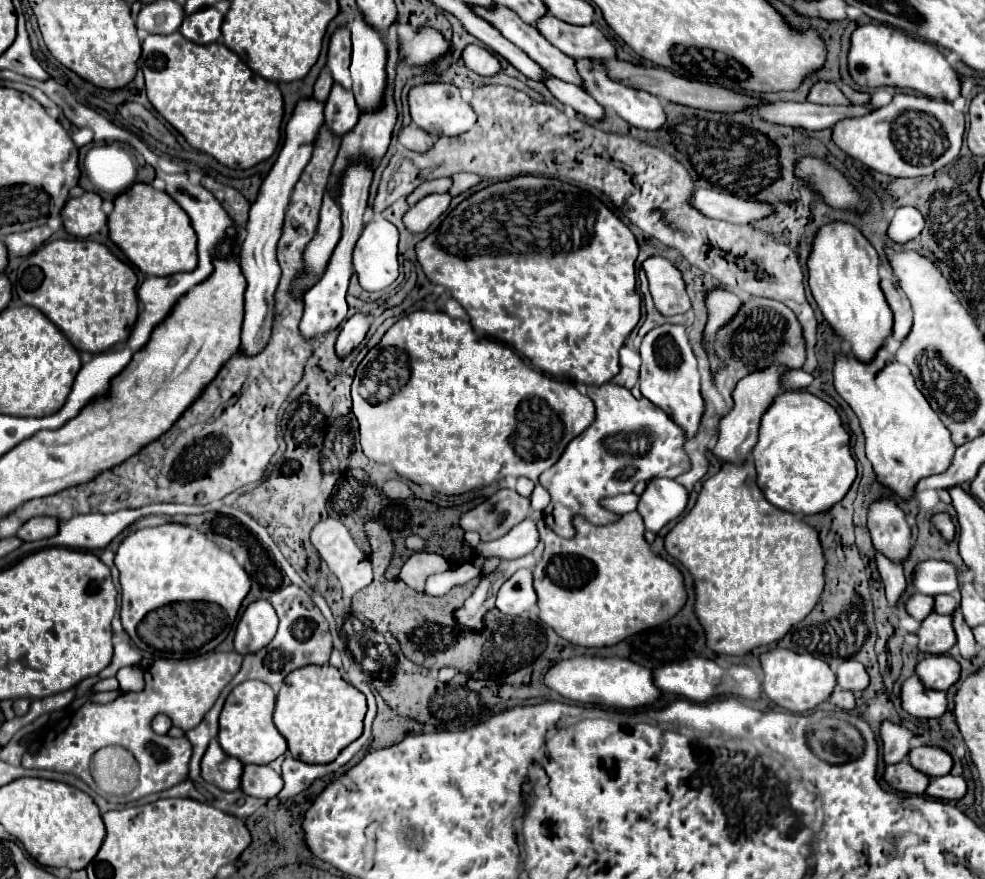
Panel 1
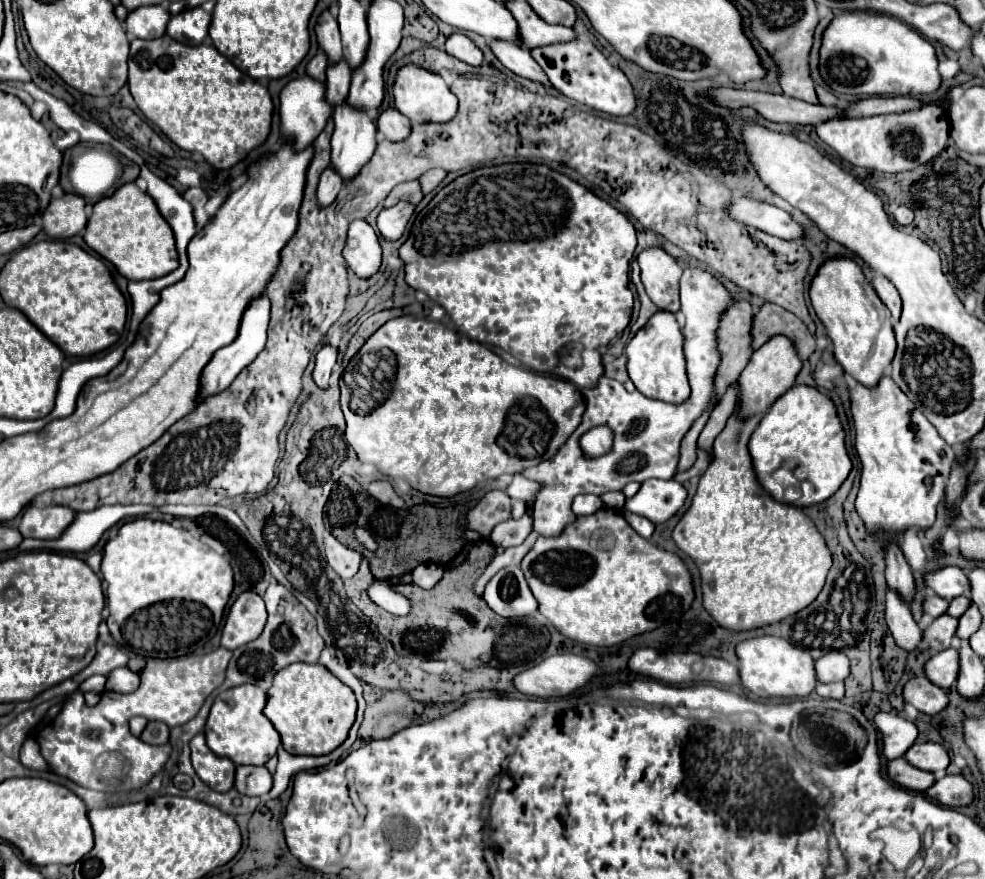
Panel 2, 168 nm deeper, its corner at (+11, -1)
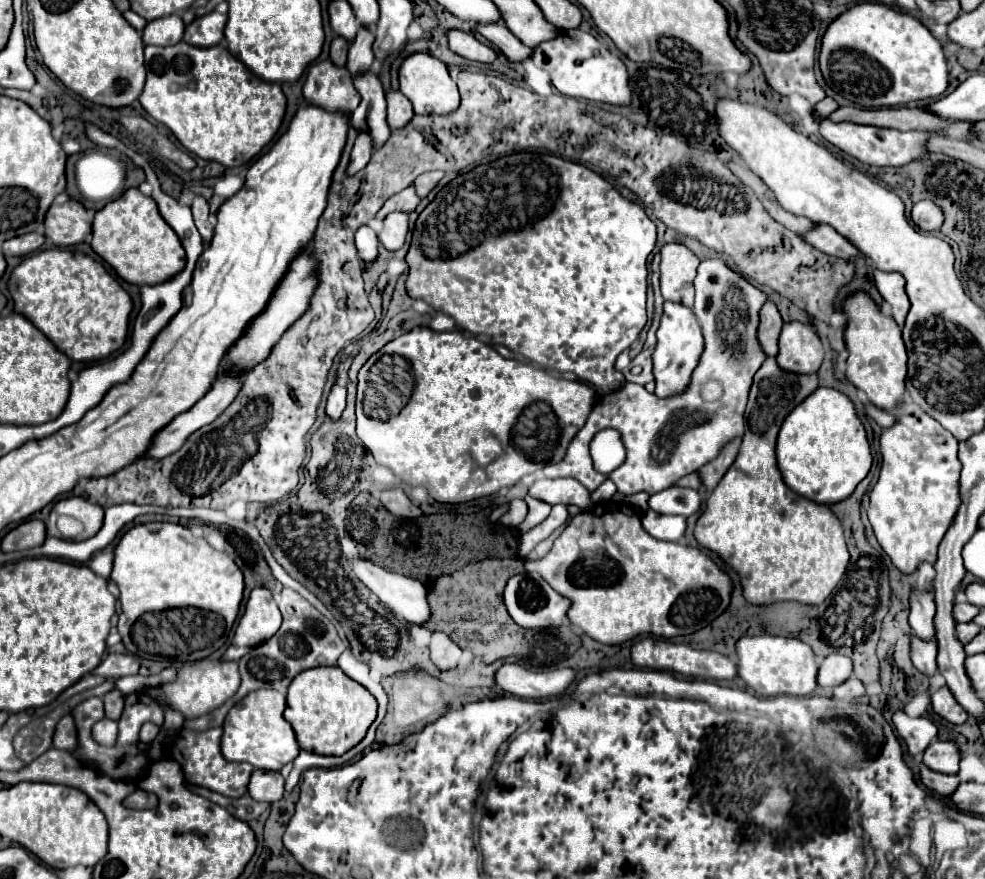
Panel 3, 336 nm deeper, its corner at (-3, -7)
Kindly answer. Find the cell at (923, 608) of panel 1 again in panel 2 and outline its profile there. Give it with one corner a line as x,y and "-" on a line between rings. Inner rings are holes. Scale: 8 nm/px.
929,593
927,599
923,601
923,611
929,613
931,617
939,617
939,615
947,613
947,609
949,609
949,601
935,595
935,593

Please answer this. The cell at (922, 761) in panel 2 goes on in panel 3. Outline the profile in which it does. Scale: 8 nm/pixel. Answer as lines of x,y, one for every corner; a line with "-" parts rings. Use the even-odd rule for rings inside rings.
933,741
925,753
923,763
937,773
957,773
959,771
959,751
951,741

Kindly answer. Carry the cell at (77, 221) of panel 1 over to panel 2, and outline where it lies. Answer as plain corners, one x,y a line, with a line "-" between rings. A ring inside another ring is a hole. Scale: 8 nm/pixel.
60,185
55,186
51,193
51,203
43,211
41,221
43,231
51,239
67,239
81,233
87,225
83,197
65,193

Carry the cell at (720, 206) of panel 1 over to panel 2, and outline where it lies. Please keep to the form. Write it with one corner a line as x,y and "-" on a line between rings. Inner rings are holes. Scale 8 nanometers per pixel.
737,197
733,205
729,205
729,213
737,217
737,221
757,227
769,235
775,235
779,239
803,239
805,229
801,223
797,223
791,213
773,207
769,203
761,203
749,197

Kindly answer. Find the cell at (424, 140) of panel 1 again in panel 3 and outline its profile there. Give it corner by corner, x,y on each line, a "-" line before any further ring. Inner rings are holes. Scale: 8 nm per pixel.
389,91
387,93
387,123
391,129
401,129
413,119
413,107
411,101
399,93
399,91

